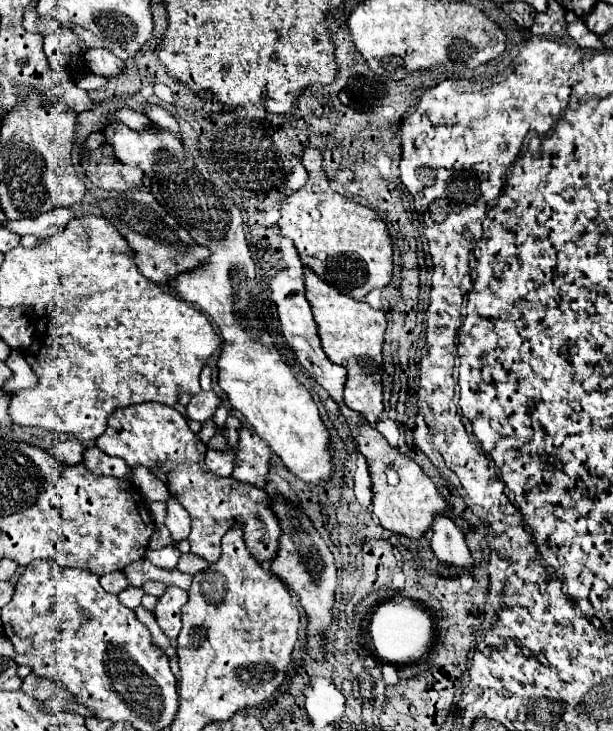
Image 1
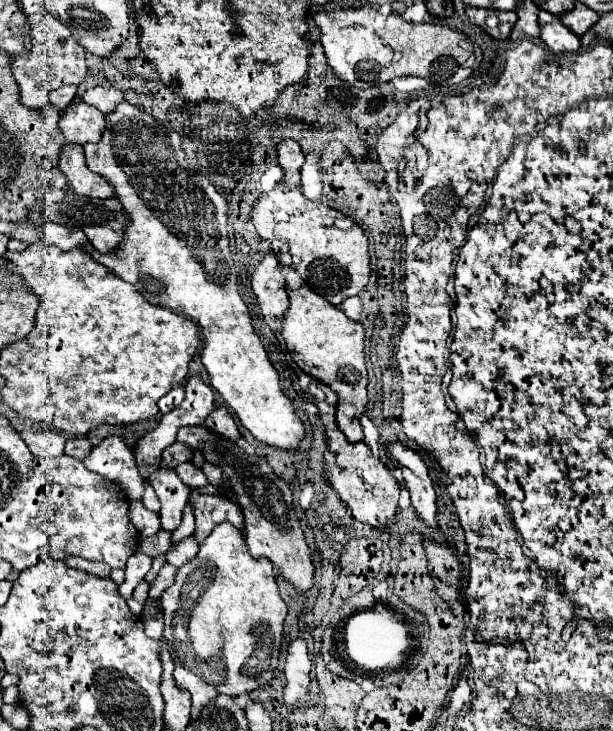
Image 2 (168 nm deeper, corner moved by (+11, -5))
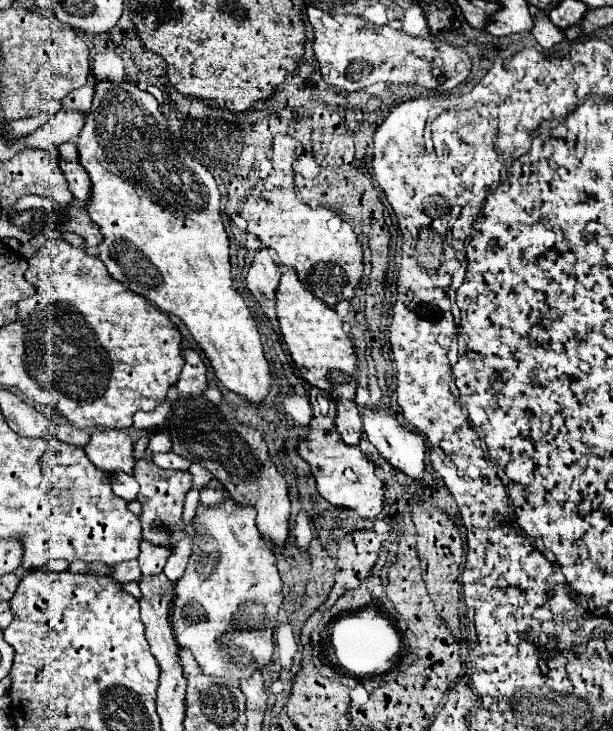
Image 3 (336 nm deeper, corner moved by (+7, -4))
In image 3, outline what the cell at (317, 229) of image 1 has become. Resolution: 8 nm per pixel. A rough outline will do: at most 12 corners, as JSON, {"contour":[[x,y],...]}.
{"contour":[[295,138],[239,208],[327,306],[351,300],[363,248],[351,224],[297,198]]}

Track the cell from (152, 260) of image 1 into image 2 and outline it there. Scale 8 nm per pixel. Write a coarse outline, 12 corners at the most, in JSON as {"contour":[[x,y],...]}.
{"contour":[[65,199],[29,211],[41,227],[81,229],[105,253],[121,241],[125,211],[117,199]]}

